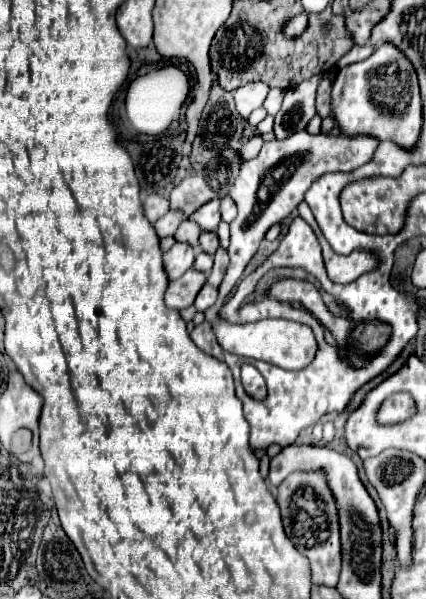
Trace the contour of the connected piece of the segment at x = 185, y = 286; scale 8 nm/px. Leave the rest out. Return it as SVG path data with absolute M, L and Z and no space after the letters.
M187 270L187 274L183 274L177 280L169 282L169 288L165 292L165 306L171 310L183 310L187 306L193 304L197 292L201 290L201 286L205 284L205 274L197 272L197 270Z

